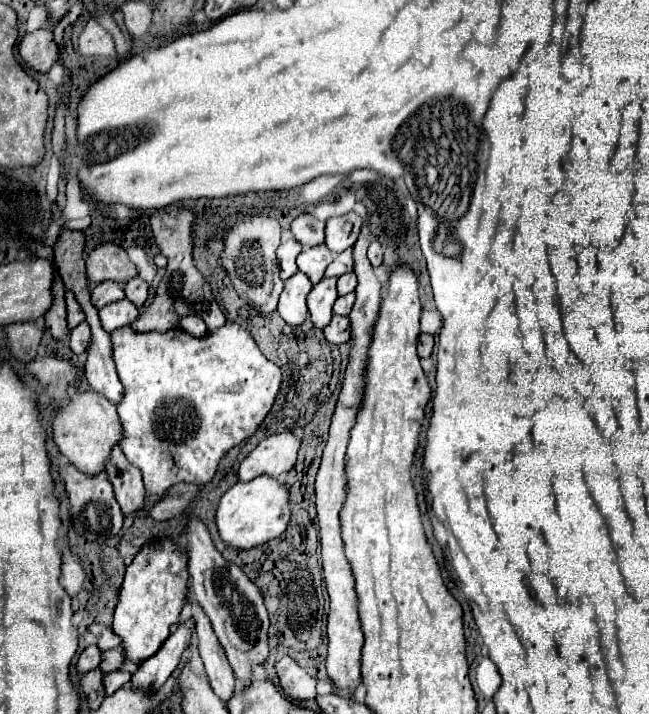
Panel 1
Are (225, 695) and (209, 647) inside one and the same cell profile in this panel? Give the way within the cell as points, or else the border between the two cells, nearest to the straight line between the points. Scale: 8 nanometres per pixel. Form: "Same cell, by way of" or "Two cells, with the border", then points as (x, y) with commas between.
Same cell, by way of (222, 670)

